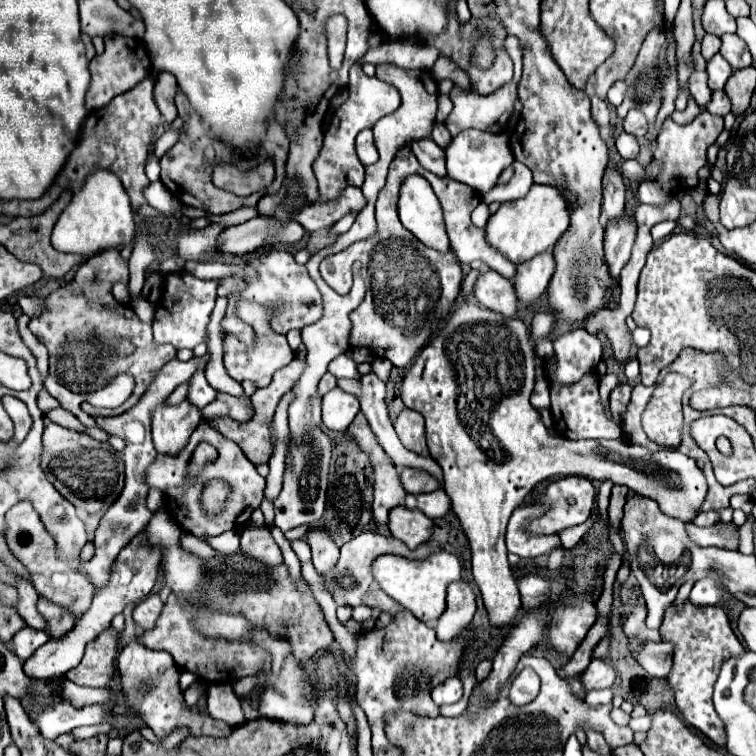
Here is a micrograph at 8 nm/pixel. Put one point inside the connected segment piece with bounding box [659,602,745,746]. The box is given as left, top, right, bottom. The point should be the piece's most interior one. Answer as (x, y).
(702, 639)

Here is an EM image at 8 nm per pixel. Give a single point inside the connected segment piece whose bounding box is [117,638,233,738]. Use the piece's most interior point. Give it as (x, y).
(150, 680)

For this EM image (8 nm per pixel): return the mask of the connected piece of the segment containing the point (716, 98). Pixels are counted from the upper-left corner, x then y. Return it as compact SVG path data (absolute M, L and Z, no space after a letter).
M713 90L711 100L709 100L709 104L705 106L705 110L711 112L711 114L717 114L717 116L729 114L729 112L731 112L731 104L729 104L727 94L725 94L723 90Z

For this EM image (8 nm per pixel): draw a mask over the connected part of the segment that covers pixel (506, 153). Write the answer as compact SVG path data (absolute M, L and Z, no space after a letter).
M465 130L451 140L447 146L447 176L459 180L481 194L487 194L495 184L501 172L513 162L513 152L509 146L507 134L489 134L483 130Z

